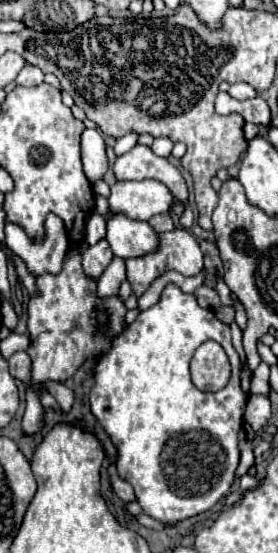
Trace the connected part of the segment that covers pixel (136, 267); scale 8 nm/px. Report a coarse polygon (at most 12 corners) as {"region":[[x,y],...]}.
{"region":[[191,232],[159,234],[161,250],[127,260],[135,296],[167,270],[197,276],[203,252]]}

